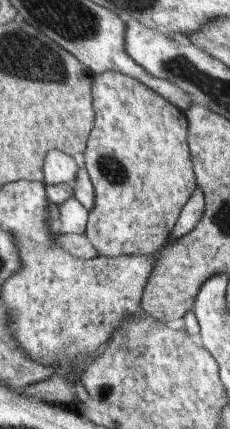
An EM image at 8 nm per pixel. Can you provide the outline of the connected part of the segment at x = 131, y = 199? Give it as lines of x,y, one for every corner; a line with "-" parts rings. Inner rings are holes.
107,70
107,72
93,75
90,93
91,106
93,112
95,112
95,118
92,120
92,127
89,131
87,148
83,150
85,154
82,153
79,160
84,166
85,172
93,187
93,208
87,212
87,222
83,235
91,242
93,250
97,252
97,257
111,258
119,255
150,256
171,239
171,229
177,220
177,216
179,216
179,212
181,212
181,207
187,202
189,194
193,194
193,190
195,190
196,186
186,139
186,120
185,116
183,116
184,111
173,106
173,104
169,104
167,100
161,98
160,94
155,94
154,90
141,84
137,79
115,71

